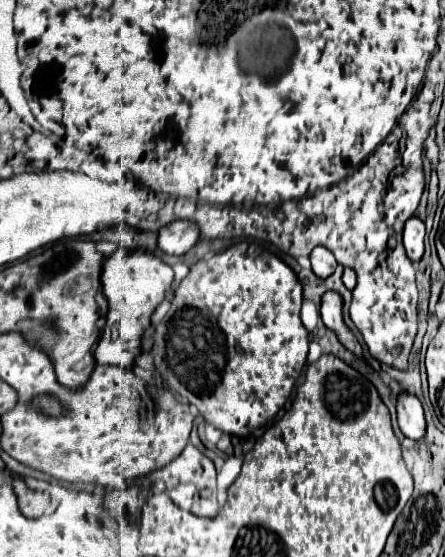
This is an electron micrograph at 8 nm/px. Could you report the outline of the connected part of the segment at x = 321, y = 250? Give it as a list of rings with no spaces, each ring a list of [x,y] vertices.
[[[315,247],[309,259],[311,259],[313,273],[317,277],[321,277],[321,279],[329,277],[335,271],[335,267],[337,267],[337,261],[335,261],[333,253],[329,253],[329,249],[325,249],[325,247]]]

